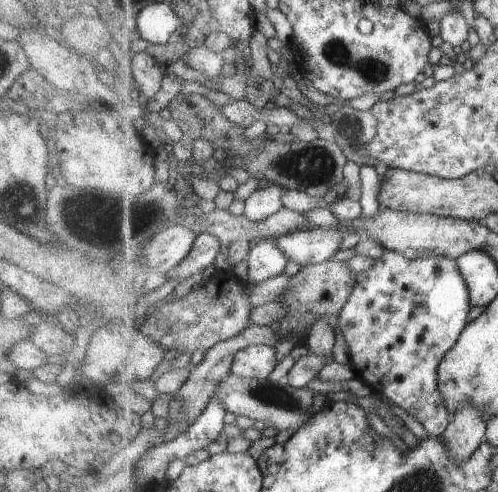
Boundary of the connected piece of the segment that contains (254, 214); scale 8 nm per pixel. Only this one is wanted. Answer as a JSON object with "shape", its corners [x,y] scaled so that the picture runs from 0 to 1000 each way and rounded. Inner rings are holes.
{"shape":[[[534,374],[532,382],[516,382],[492,407],[492,423],[486,433],[504,451],[528,451],[546,435],[558,433],[568,421],[572,380],[562,374]]]}

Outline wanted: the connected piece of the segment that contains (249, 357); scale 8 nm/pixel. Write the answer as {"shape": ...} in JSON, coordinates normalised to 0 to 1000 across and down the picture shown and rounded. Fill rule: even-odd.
{"shape":[[[508,701],[482,711],[470,728],[466,758],[484,768],[530,772],[556,748],[556,715],[544,701]]]}

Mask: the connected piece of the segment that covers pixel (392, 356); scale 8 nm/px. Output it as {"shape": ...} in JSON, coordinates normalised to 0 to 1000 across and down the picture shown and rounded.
{"shape":[[[771,506],[755,541],[717,553],[717,573],[687,630],[681,667],[701,707],[701,738],[721,768],[757,805],[771,805],[843,858],[861,884],[884,888],[906,862],[890,799],[882,793],[882,742],[918,703],[922,683],[942,663],[946,596],[926,545],[910,522],[851,520],[817,528],[815,520]]]}

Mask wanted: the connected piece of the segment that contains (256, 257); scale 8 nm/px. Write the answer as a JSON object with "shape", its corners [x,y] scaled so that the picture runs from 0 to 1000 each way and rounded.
{"shape":[[[522,486],[500,510],[496,528],[498,569],[508,577],[524,577],[564,561],[572,541],[580,537],[576,516],[542,486]]]}

